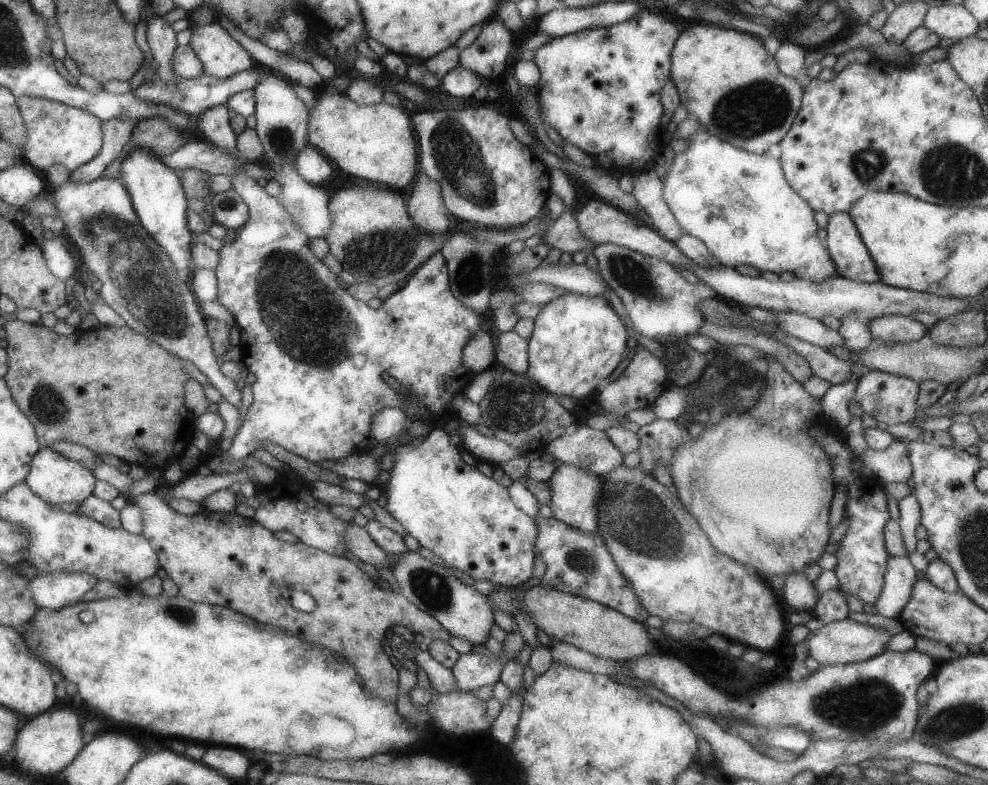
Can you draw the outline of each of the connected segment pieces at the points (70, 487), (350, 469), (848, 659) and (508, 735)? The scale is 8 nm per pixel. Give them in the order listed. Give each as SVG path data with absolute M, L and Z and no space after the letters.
M40 447L32 456L29 472L24 483L35 493L45 504L75 504L80 503L84 498L92 494L96 478L90 470L87 470L81 463L69 460L61 456L51 447Z
M371 453L352 454L336 461L324 461L319 464L323 468L335 472L342 479L357 479L372 485L377 478L377 474L382 472L379 469L379 457Z
M848 617L832 623L822 623L821 628L811 632L807 640L808 656L814 658L821 665L844 665L857 661L864 661L881 654L892 635L877 627L858 623Z
M513 694L510 695L510 699L506 703L501 705L499 714L489 728L489 732L495 741L511 748L520 717L521 705L522 698Z

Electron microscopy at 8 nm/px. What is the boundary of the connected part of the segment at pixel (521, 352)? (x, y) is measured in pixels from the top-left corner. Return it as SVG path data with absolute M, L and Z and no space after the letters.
M515 331L500 332L495 348L495 364L501 370L523 374L528 367L527 340L521 338Z

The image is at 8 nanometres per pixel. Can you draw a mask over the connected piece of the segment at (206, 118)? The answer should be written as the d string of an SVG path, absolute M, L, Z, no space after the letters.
M225 103L210 106L196 116L196 126L215 146L238 156L236 134L231 128L228 111Z

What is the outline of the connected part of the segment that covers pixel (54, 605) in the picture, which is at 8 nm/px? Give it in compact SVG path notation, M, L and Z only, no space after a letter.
M60 572L36 575L28 582L30 595L38 607L57 610L62 599L79 599L97 582L89 573L76 572L62 576Z

